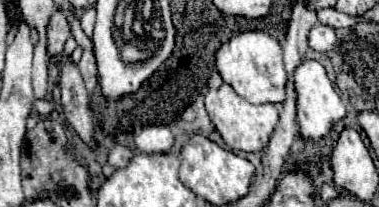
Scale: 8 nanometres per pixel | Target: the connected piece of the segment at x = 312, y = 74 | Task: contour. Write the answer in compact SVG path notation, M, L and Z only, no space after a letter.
M302 60L296 70L294 70L294 86L296 86L296 110L298 110L298 126L300 126L300 134L304 138L312 138L312 140L320 140L326 134L330 134L332 126L342 120L346 116L346 108L334 88L334 84L330 82L324 66L318 60Z

